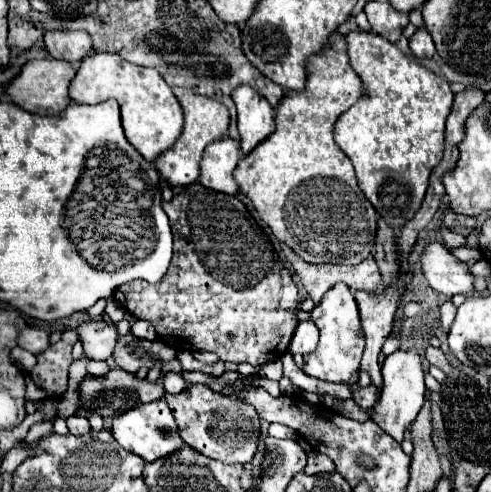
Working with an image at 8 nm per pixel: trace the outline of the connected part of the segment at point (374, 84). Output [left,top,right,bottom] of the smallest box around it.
[334,30,454,228]

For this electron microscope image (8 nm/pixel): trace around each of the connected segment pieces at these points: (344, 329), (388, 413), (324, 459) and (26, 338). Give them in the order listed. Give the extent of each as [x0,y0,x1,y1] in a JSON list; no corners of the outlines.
[[304,284,378,408],[372,308,438,442],[304,452,334,474],[18,328,50,356]]

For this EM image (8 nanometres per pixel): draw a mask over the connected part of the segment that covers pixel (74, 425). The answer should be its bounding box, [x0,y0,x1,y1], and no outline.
[66,416,90,436]

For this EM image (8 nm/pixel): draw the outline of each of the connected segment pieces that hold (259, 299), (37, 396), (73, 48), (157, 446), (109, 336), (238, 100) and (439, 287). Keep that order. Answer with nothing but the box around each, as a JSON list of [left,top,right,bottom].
[[114,182,298,366],[24,374,48,400],[44,32,92,62],[112,398,186,462],[78,320,118,360],[232,86,274,154],[422,242,474,298]]

